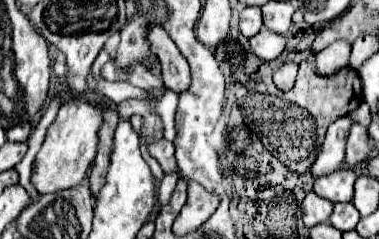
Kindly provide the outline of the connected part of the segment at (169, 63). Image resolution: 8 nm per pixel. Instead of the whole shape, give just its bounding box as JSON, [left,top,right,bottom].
[147,26,191,92]

